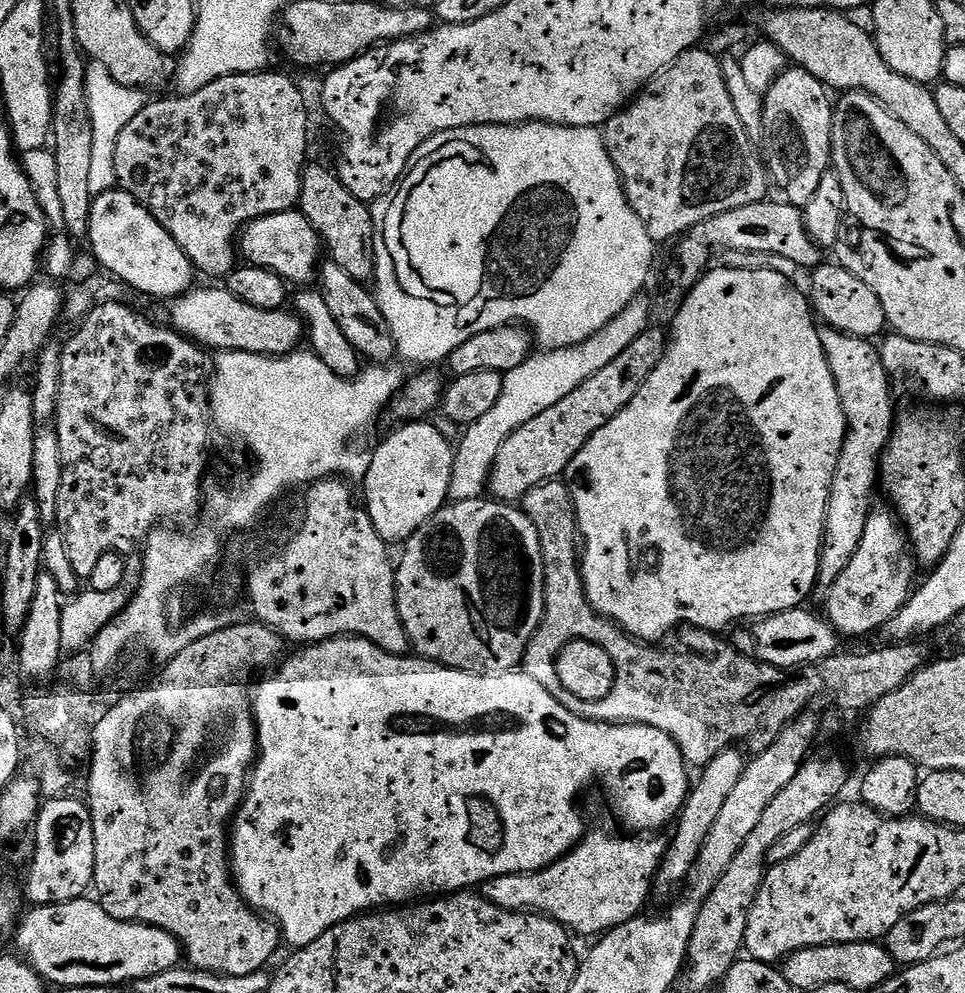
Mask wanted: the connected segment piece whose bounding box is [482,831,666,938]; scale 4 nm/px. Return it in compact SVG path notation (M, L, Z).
M589 831L584 839L576 845L572 851L567 852L561 860L556 860L548 868L541 868L538 872L519 872L513 876L498 876L495 880L483 885L482 895L488 899L493 900L498 906L509 908L511 912L523 912L531 910L543 915L549 916L551 920L557 920L568 929L569 933L580 936L592 936L591 938L599 937L601 934L609 932L611 928L617 928L619 924L625 924L631 920L637 919L645 911L644 903L648 900L648 895L653 895L654 881L656 879L656 871L660 869L660 863L664 857L664 850L666 847L665 841L659 840L659 835L656 834L623 834L624 836L615 836L612 832L592 832Z

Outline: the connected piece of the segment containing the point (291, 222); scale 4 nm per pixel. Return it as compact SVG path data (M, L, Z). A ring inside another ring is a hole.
M299 210L279 212L258 218L244 229L238 240L238 252L254 268L277 272L292 286L308 286L317 279L322 263L322 237Z

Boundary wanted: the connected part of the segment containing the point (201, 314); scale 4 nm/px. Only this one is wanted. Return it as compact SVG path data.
M193 287L167 305L171 327L205 349L221 352L249 352L259 356L286 356L301 347L306 329L295 311L287 307L260 310L239 300L227 287Z

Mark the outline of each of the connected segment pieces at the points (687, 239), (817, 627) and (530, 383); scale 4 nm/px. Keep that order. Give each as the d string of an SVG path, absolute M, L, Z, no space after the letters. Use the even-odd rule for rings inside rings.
M765 198L738 210L726 210L686 233L675 245L676 257L668 268L668 293L665 294L664 300L669 304L669 309L679 308L688 291L709 271L716 248L729 248L729 253L732 254L761 252L778 258L790 258L790 262L798 262L798 266L809 270L825 263L825 249L821 248L810 234L804 221L803 207L787 203L780 198L772 199Z
M808 606L791 608L773 616L757 619L751 626L744 626L734 640L734 646L744 656L761 660L763 664L779 668L800 668L804 664L817 664L826 658L837 655L836 648L842 637L832 626L832 621L811 612ZM756 624L756 625L755 625ZM752 627L753 628L748 628Z
M637 298L618 314L598 334L594 334L586 342L582 342L573 348L554 348L541 351L539 354L529 356L518 370L510 370L503 373L504 389L502 398L489 410L478 422L467 425L463 429L464 437L455 449L456 461L454 462L454 474L448 491L449 501L458 500L479 500L485 495L488 488L488 480L492 477L492 464L498 458L498 452L502 450L502 442L514 430L518 430L530 418L538 418L542 410L550 410L557 402L562 402L566 394L578 390L586 378L594 378L598 370L610 366L626 346L634 342L650 326L652 308L644 301L644 298Z

